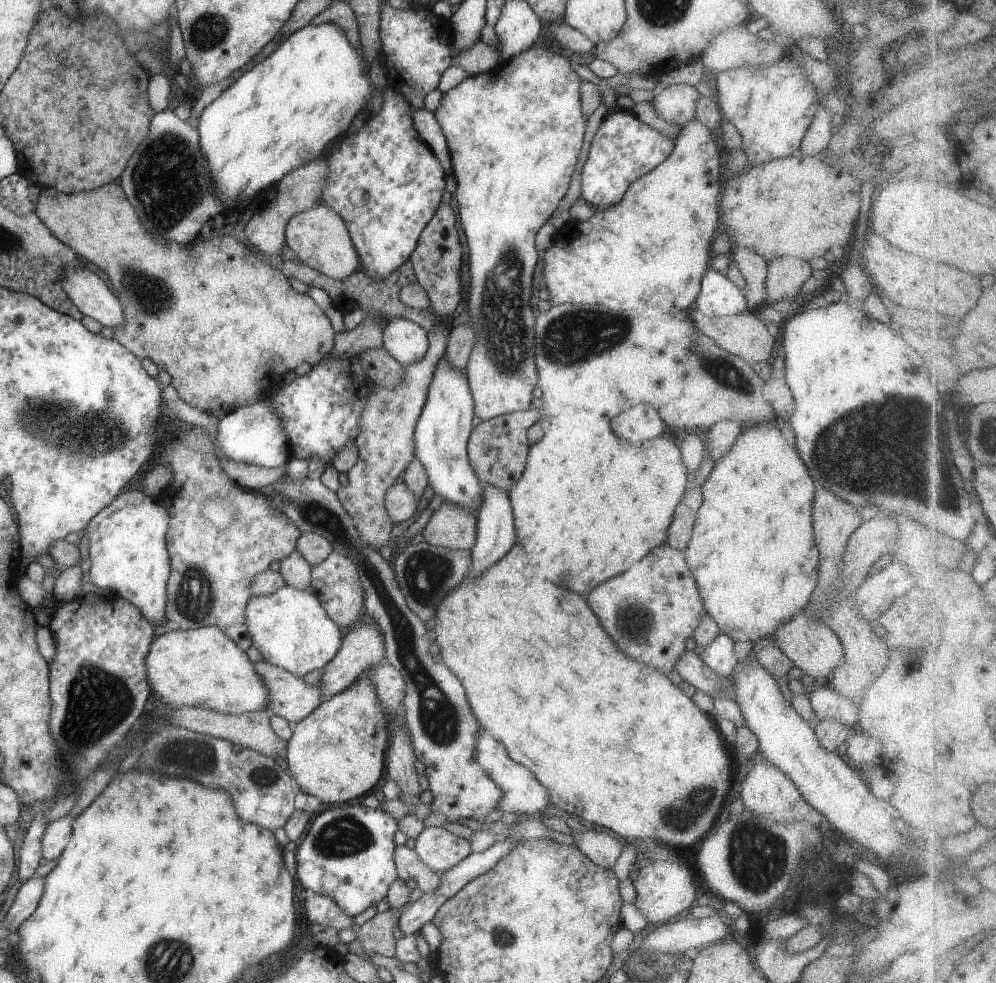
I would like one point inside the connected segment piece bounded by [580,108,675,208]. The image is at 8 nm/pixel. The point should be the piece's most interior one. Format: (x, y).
(624, 148)

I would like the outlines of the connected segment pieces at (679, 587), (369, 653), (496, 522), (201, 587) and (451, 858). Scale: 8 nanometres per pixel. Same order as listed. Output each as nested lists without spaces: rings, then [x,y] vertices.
[[[667,542],[649,550],[644,558],[635,562],[622,574],[610,577],[606,582],[599,584],[588,596],[588,602],[604,630],[626,656],[632,656],[634,660],[650,668],[656,668],[660,674],[666,676],[675,669],[680,655],[691,647],[694,630],[707,613],[699,595],[697,582],[688,566],[685,551],[676,550]]]
[[[358,623],[347,630],[343,635],[343,641],[336,653],[323,668],[318,686],[321,690],[321,700],[338,694],[341,690],[346,690],[355,680],[366,670],[373,669],[376,665],[384,662],[385,646],[383,634],[376,630],[376,626],[365,626]]]
[[[484,485],[482,505],[477,510],[477,539],[470,549],[471,565],[469,566],[468,578],[479,577],[486,567],[498,562],[500,557],[511,549],[516,542],[515,516],[509,497],[509,492],[496,488],[492,485]]]
[[[190,439],[174,440],[165,452],[160,456],[160,463],[169,464],[174,471],[172,482],[158,496],[161,505],[167,508],[169,514],[169,527],[166,533],[167,551],[169,552],[171,571],[167,582],[167,601],[165,604],[166,620],[170,627],[180,630],[199,629],[202,627],[218,627],[233,639],[242,650],[247,651],[252,646],[251,635],[248,632],[245,621],[245,608],[248,599],[253,596],[251,584],[256,574],[268,569],[272,562],[284,560],[291,552],[297,550],[297,540],[300,538],[301,530],[282,513],[276,513],[267,504],[267,498],[256,490],[247,489],[231,480],[224,469],[221,469],[218,458],[211,453],[200,453],[193,450]]]
[[[426,827],[417,836],[414,850],[428,869],[444,873],[460,864],[475,848],[475,842],[468,842],[444,827]]]

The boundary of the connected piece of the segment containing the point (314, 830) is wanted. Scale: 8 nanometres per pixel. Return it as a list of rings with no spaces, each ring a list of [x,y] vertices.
[[[363,805],[328,808],[314,814],[312,822],[295,849],[296,876],[305,890],[330,896],[348,916],[356,917],[368,907],[379,903],[388,893],[390,884],[399,878],[394,860],[397,844],[394,842],[397,820],[382,809],[371,809]]]

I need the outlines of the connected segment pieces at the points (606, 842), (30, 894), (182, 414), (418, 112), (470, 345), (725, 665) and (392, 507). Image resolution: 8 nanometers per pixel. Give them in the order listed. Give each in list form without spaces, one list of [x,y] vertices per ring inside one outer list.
[[[592,828],[585,832],[574,831],[574,840],[578,848],[594,864],[605,869],[612,869],[622,852],[622,844],[610,834],[597,832]]]
[[[31,878],[19,888],[15,901],[2,920],[2,928],[6,928],[8,936],[18,933],[23,922],[38,908],[44,887],[45,878]]]
[[[162,385],[162,388],[163,412],[161,413],[161,420],[159,422],[180,418],[180,420],[190,422],[190,424],[200,424],[200,426],[204,426],[209,431],[215,442],[220,418],[186,404],[172,385],[167,387]]]
[[[414,107],[411,110],[411,117],[415,129],[418,131],[422,140],[437,156],[446,176],[450,176],[453,174],[452,159],[449,156],[448,141],[442,132],[440,123],[436,120],[433,112]]]
[[[470,324],[453,326],[449,332],[448,343],[444,359],[453,367],[464,370],[466,368],[471,350],[474,348],[476,331]]]
[[[721,633],[714,641],[712,641],[707,647],[700,649],[700,658],[717,674],[721,677],[728,677],[734,672],[734,668],[739,664],[739,652],[737,648],[740,647],[733,638],[730,638],[727,634]]]
[[[401,479],[386,491],[385,507],[394,524],[404,522],[414,516],[417,505],[415,494]]]

